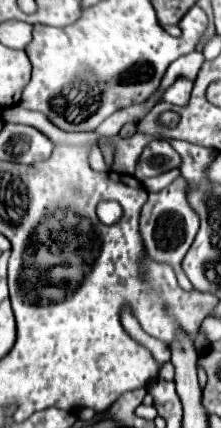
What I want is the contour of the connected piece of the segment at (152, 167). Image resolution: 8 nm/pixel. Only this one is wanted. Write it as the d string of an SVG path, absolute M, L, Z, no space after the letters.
M149 142L137 162L135 178L151 178L181 166L181 156L169 142Z

